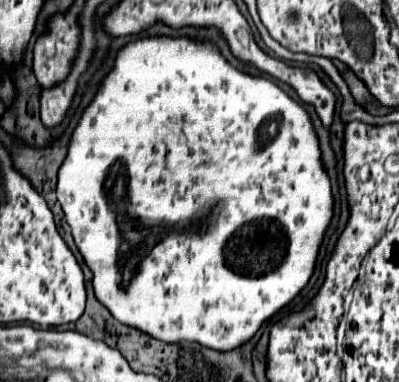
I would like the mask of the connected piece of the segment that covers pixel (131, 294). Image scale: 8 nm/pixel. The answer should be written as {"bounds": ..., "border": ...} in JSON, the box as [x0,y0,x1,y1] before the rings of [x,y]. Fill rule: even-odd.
{"bounds":[56,36,334,352],"border":[[[146,36],[128,42],[118,50],[112,70],[100,80],[92,102],[82,112],[70,136],[66,160],[58,170],[56,196],[66,214],[74,242],[86,266],[94,274],[94,294],[118,322],[166,344],[198,342],[218,352],[232,352],[250,342],[270,316],[274,316],[302,292],[314,274],[322,240],[334,218],[332,184],[322,162],[318,134],[306,106],[292,100],[270,78],[254,76],[232,66],[214,42],[196,40],[190,36]],[[122,198],[128,198],[126,210],[130,208],[132,214],[122,212],[118,218],[114,204]],[[214,198],[220,198],[220,204],[204,214],[204,204],[210,204]]]}

